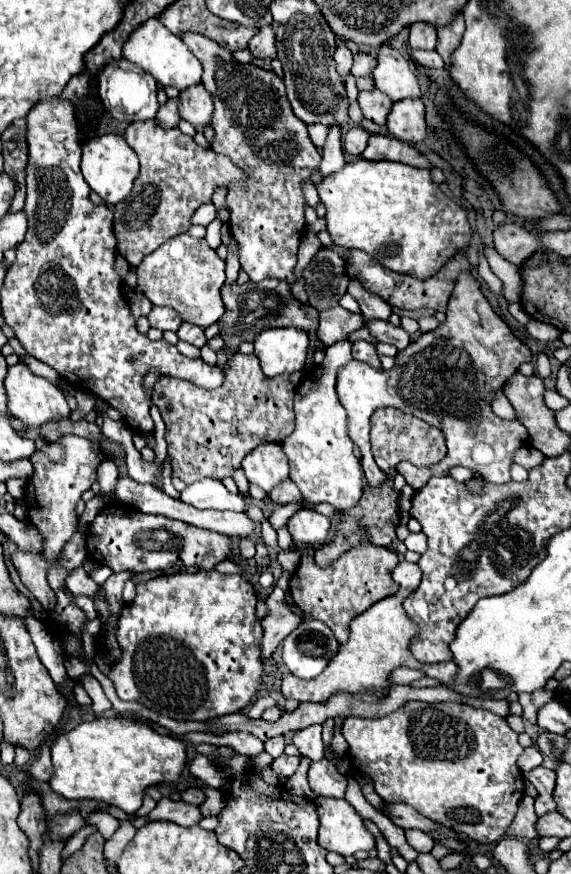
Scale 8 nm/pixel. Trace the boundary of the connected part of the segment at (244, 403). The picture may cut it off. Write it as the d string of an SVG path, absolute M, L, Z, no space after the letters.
M238 352L230 362L230 370L226 372L224 384L216 390L202 390L196 388L194 384L188 384L186 380L162 376L154 384L152 402L158 406L166 422L166 442L168 442L168 454L172 456L174 476L186 484L192 484L202 478L222 480L226 476L232 476L232 472L240 468L240 462L248 452L252 452L252 448L264 442L282 442L288 434L292 434L294 430L292 398L294 398L294 386L290 384L288 376L266 378L254 354L246 356Z

